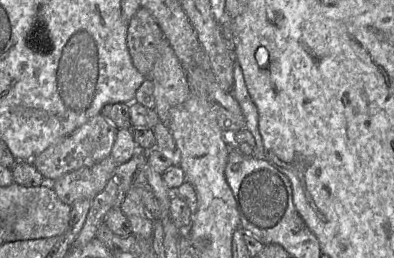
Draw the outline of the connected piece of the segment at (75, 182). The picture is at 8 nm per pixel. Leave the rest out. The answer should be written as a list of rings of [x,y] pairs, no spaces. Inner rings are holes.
[[[109,156],[88,167],[69,172],[49,182],[59,199],[71,205],[80,199],[93,199],[104,190],[118,164]]]

